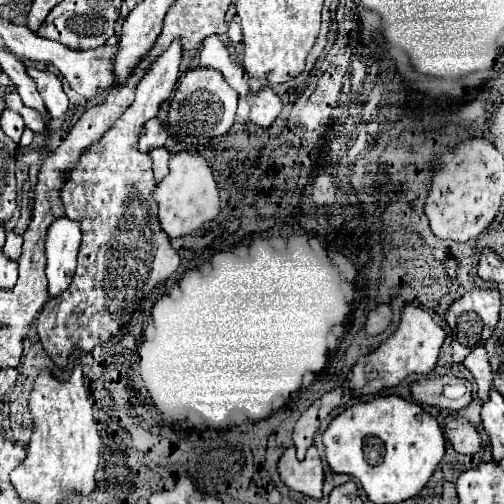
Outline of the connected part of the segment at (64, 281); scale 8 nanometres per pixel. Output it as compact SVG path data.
M68 217L56 219L48 231L46 243L46 277L48 277L48 295L56 297L68 289L74 269L76 255L80 245L80 225L72 223Z

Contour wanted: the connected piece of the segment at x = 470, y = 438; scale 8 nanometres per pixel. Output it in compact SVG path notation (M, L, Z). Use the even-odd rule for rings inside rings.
M448 417L444 433L458 453L474 455L482 447L482 439L478 435L478 429L470 421L466 421L464 417Z

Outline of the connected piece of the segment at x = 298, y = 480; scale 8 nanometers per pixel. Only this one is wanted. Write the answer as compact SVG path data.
M290 447L284 451L278 463L278 473L282 481L302 495L308 495L312 499L322 497L322 485L324 485L324 469L322 459L316 451L316 447L310 447L304 461L296 459L296 447Z

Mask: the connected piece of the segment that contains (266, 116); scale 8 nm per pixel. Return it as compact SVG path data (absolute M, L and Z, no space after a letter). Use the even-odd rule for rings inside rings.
M264 87L264 91L260 91L260 95L254 97L252 93L248 93L246 99L252 101L252 115L250 115L250 119L262 129L272 127L272 123L278 119L280 111L282 111L280 97L274 95L274 91L270 87Z

